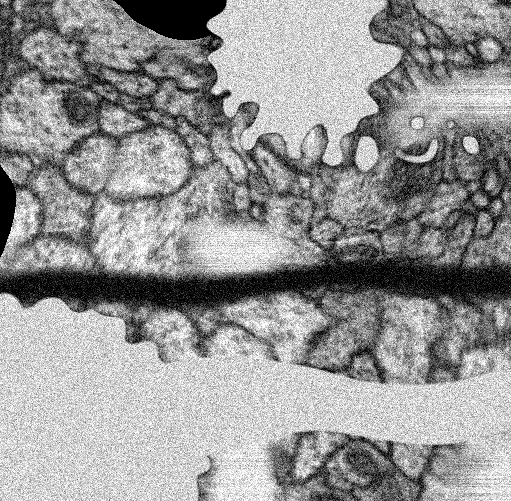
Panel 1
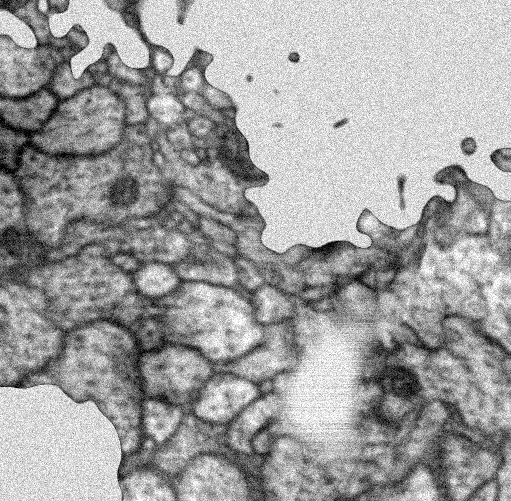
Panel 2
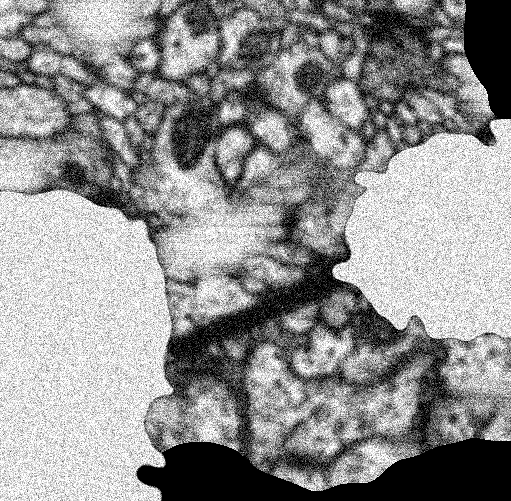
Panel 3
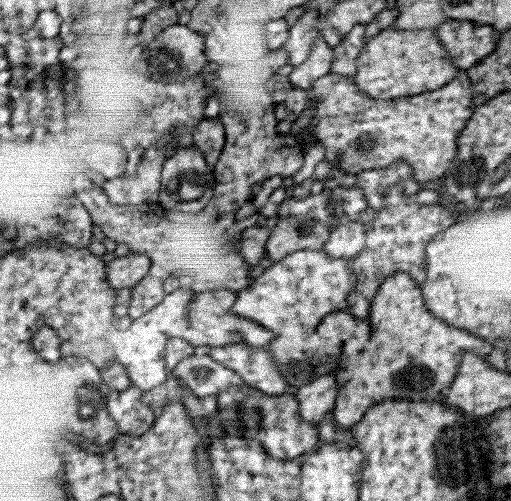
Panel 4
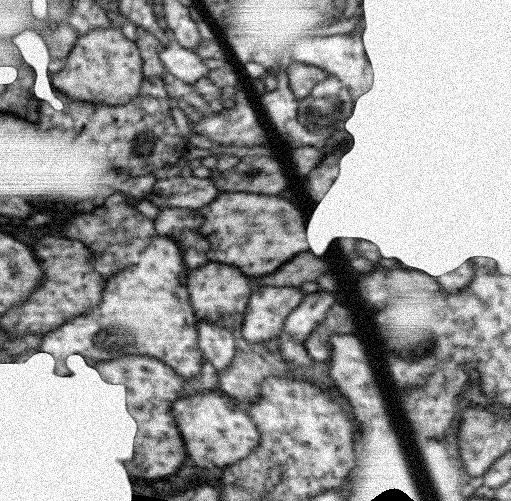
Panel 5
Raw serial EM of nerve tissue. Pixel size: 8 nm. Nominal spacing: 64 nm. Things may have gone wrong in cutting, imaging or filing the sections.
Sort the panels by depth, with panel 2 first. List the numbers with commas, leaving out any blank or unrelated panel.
2, 5, 3, 4, 1

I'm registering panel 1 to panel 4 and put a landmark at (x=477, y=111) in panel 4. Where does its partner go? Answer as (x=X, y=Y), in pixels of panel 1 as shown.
(x=84, y=251)

